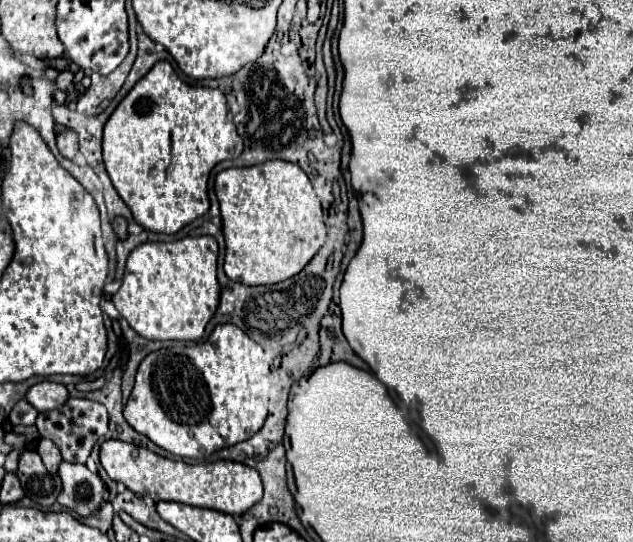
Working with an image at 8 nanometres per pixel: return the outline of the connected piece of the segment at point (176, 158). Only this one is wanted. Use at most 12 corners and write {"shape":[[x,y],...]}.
{"shape":[[167,61],[111,113],[103,161],[143,229],[209,209],[243,139]]}

